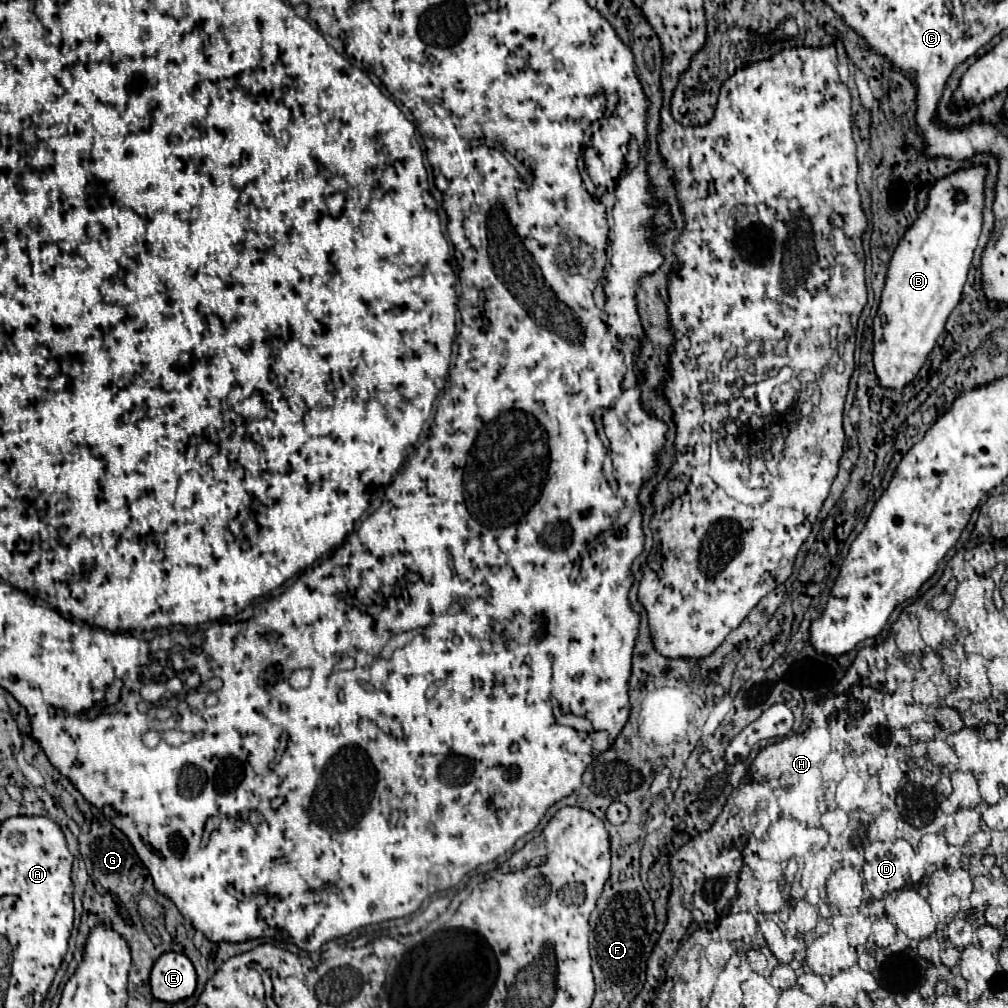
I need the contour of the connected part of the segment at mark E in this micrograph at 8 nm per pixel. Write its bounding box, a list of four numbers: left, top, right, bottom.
[151,952,197,1002]

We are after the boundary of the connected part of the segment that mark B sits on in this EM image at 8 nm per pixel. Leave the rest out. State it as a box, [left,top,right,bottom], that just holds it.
[873,164,987,388]

